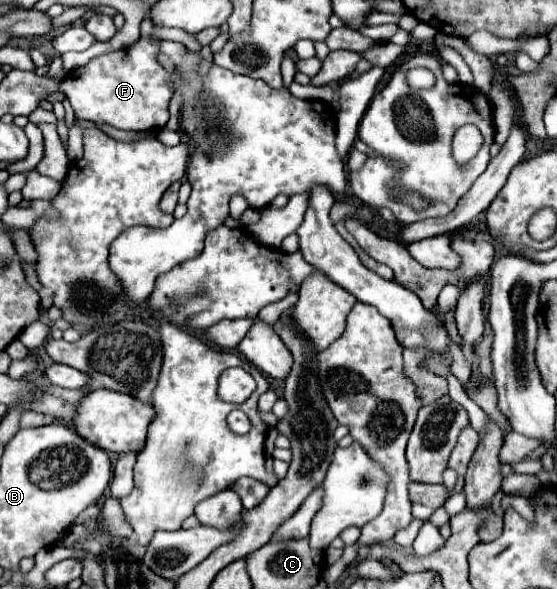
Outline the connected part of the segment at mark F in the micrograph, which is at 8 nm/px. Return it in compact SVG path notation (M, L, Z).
M140 38L132 46L102 54L86 66L68 72L66 78L58 82L58 90L68 96L76 118L108 122L120 130L156 132L164 128L170 118L168 104L172 98L172 90L166 84L170 74L158 64L158 52L160 48L154 38Z

